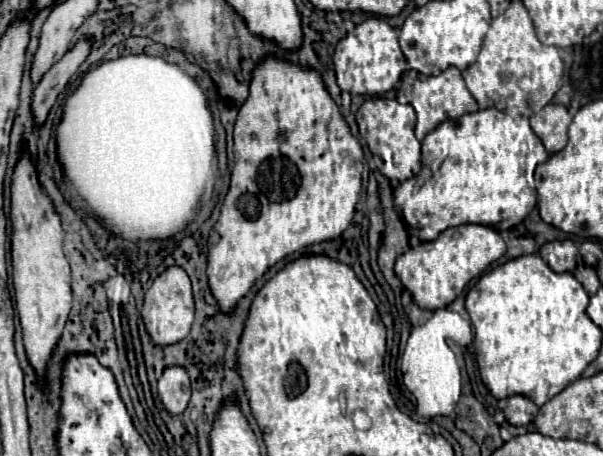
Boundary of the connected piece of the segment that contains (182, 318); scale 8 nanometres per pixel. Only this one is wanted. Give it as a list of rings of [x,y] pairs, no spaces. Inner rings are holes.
[[[180,266],[166,268],[148,288],[142,306],[142,320],[146,324],[150,338],[160,346],[180,342],[184,336],[188,336],[194,320],[194,296],[192,296],[190,278]]]

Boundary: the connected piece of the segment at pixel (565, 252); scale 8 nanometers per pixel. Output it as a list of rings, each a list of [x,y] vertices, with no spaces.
[[[570,239],[554,240],[542,246],[540,256],[554,272],[572,272],[576,268],[578,248]]]

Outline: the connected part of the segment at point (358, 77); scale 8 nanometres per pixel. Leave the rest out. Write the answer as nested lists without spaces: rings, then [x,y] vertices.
[[[368,18],[364,20],[362,24],[356,26],[356,30],[348,36],[348,38],[342,38],[334,50],[334,70],[336,70],[336,78],[338,78],[338,86],[344,90],[344,92],[350,92],[350,94],[366,94],[366,96],[372,96],[372,94],[384,94],[388,90],[394,88],[394,84],[400,80],[402,72],[406,70],[406,58],[398,46],[398,32],[384,20],[380,18]]]

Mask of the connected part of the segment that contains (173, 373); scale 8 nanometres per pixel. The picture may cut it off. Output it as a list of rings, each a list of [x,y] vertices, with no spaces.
[[[168,366],[158,380],[158,394],[170,414],[182,414],[190,400],[190,378],[182,366]]]

